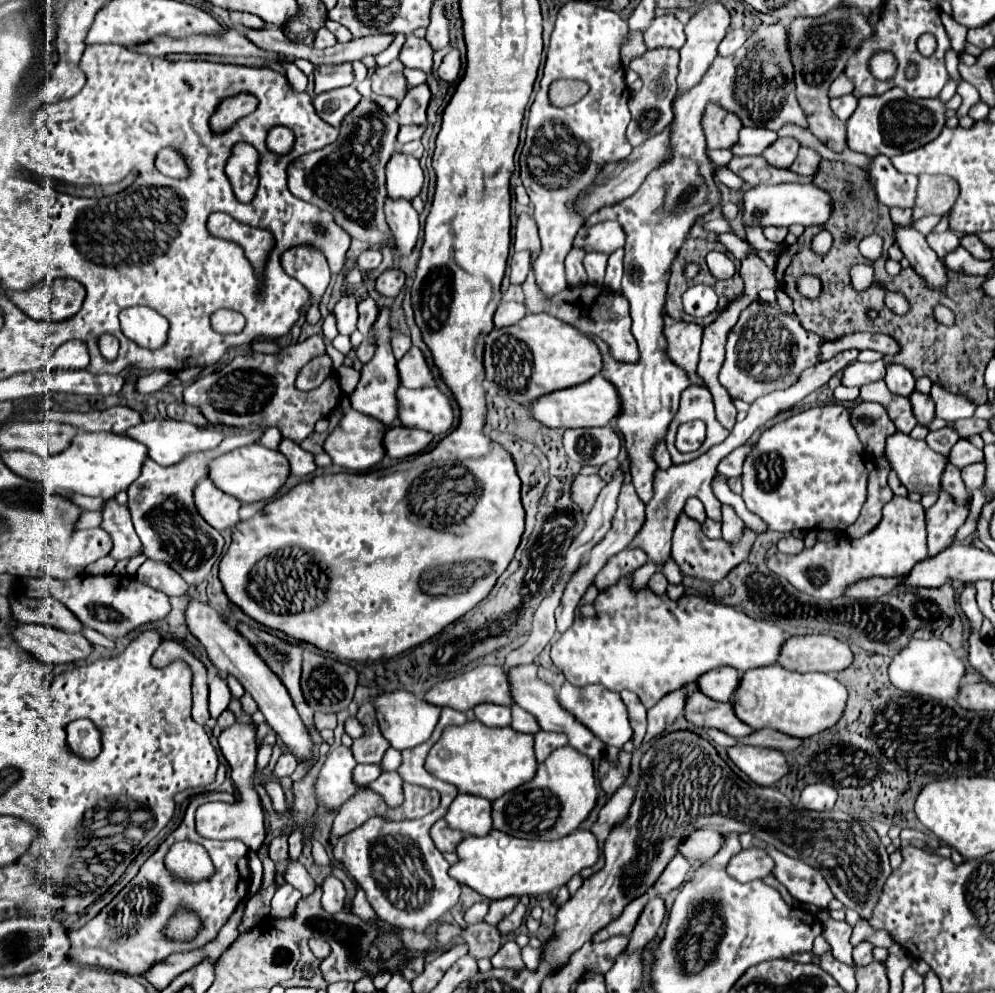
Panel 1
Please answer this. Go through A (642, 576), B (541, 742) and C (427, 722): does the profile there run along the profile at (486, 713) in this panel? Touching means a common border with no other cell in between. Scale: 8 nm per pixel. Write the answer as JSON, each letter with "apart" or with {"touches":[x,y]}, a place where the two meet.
{"A":"apart","B":"apart","C":"apart"}

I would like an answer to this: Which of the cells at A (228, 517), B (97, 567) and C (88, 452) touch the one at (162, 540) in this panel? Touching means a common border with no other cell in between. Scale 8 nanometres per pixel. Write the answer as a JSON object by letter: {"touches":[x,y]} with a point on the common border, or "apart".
{"A":{"touches":[199,511]},"B":"apart","C":{"touches":[139,474]}}

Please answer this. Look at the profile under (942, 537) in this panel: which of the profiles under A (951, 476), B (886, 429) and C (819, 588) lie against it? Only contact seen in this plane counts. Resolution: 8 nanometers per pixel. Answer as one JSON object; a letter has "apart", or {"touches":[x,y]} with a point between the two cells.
{"A":{"touches":[953,499]},"B":"apart","C":{"touches":[927,534]}}

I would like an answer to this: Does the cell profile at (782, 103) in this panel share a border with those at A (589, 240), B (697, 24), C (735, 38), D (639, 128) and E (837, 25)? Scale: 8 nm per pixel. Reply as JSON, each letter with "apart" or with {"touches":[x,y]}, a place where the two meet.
{"A":{"touches":[614,221]},"B":{"touches":[700,80]},"C":{"touches":[736,50]},"D":{"touches":[672,111]},"E":{"touches":[793,77]}}

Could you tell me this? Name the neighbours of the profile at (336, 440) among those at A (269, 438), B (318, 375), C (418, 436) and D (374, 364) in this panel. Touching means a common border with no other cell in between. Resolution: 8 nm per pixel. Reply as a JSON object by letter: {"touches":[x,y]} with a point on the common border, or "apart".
{"A":"apart","B":"apart","C":{"touches":[383,443]},"D":{"touches":[369,415]}}

